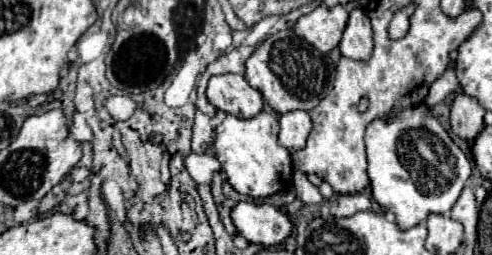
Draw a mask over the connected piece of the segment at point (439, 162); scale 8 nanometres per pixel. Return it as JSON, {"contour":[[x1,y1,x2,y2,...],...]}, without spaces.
{"contour":[[425,103,391,109,387,115,373,119,365,133,365,145,373,199,395,213,401,229,425,221,431,213,449,213,471,175,469,159]]}

